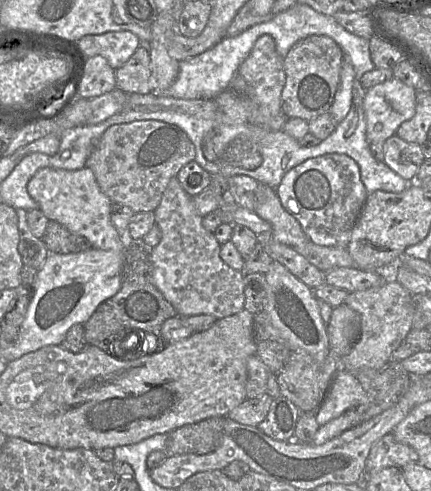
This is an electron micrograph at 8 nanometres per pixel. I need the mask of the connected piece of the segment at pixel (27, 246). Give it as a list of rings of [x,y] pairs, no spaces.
[[[16,209],[18,215],[18,229],[20,241],[18,251],[21,255],[23,265],[40,270],[49,255],[46,244],[42,239],[35,237],[27,221],[28,211]]]

